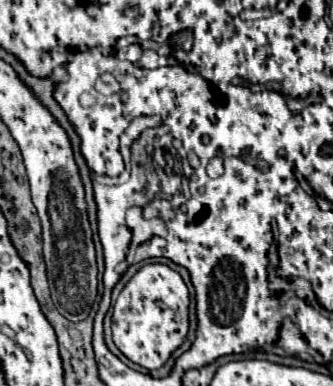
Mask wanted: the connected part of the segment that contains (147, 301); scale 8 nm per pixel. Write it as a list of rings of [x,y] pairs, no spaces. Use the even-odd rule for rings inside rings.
[[[145,264],[121,290],[113,305],[112,338],[115,346],[135,364],[157,370],[187,340],[189,332],[189,290],[183,278],[163,266]]]

